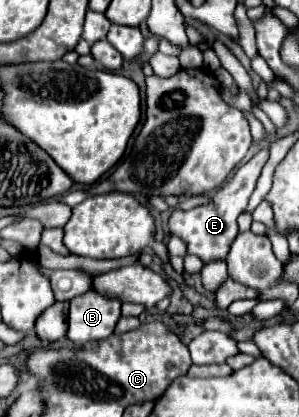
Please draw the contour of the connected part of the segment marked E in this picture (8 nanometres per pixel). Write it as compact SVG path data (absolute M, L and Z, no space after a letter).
M260 149L250 162L242 164L236 174L232 176L232 180L228 180L218 192L216 196L212 198L212 202L204 204L204 206L198 206L198 208L192 208L192 210L176 210L172 216L170 216L170 232L180 236L182 240L188 242L188 254L196 254L202 258L202 262L210 262L210 260L216 260L216 258L226 258L226 252L230 250L230 244L234 240L234 236L238 234L238 224L236 224L236 218L238 214L244 212L244 208L248 206L248 198L256 186L256 180L260 176L260 170L262 166L266 164L266 160L269 159L269 150Z

